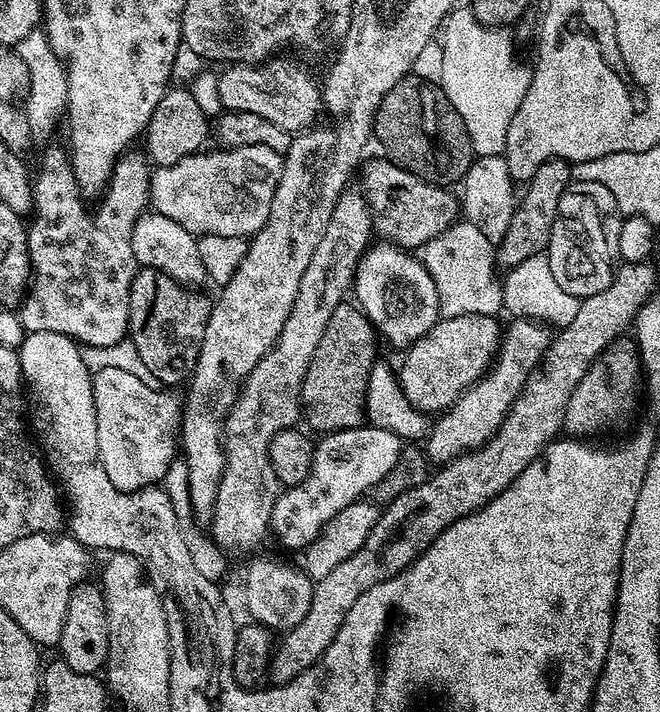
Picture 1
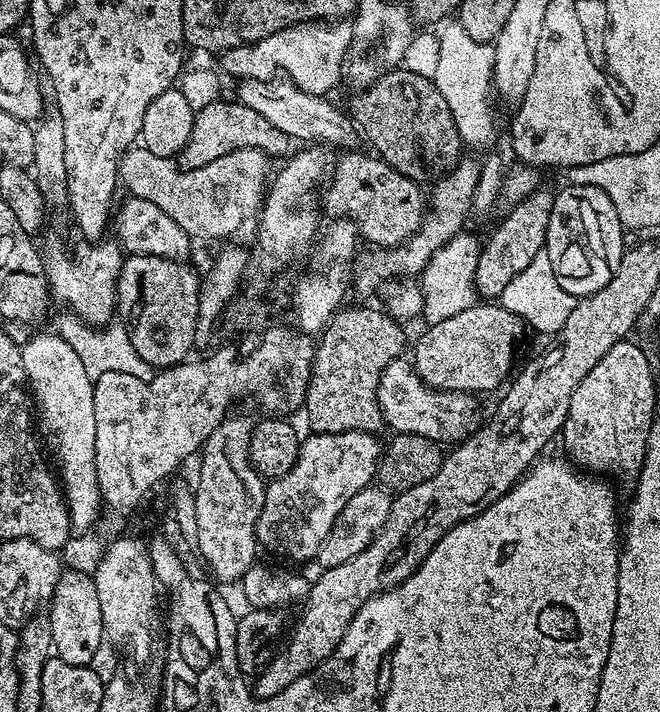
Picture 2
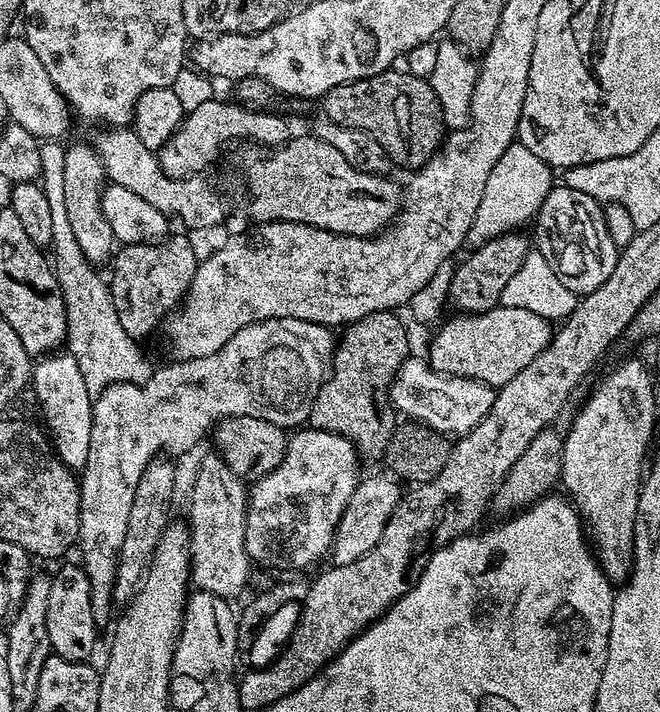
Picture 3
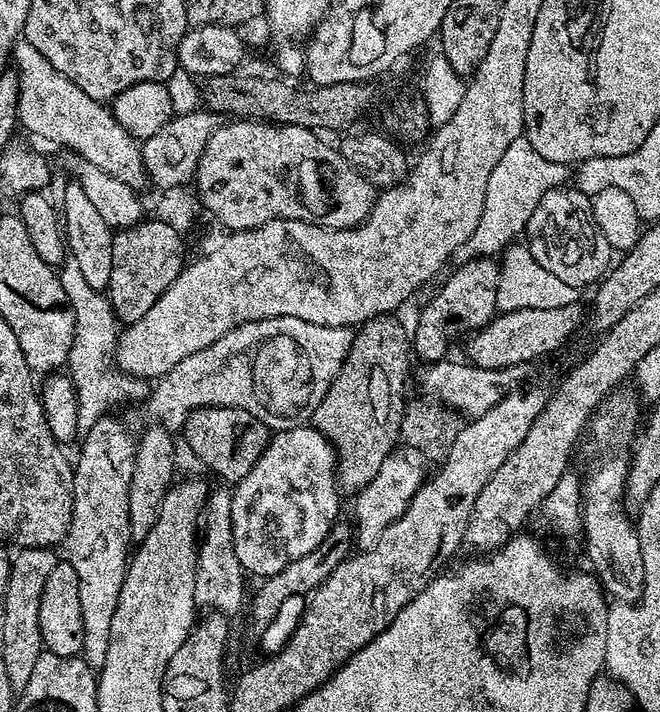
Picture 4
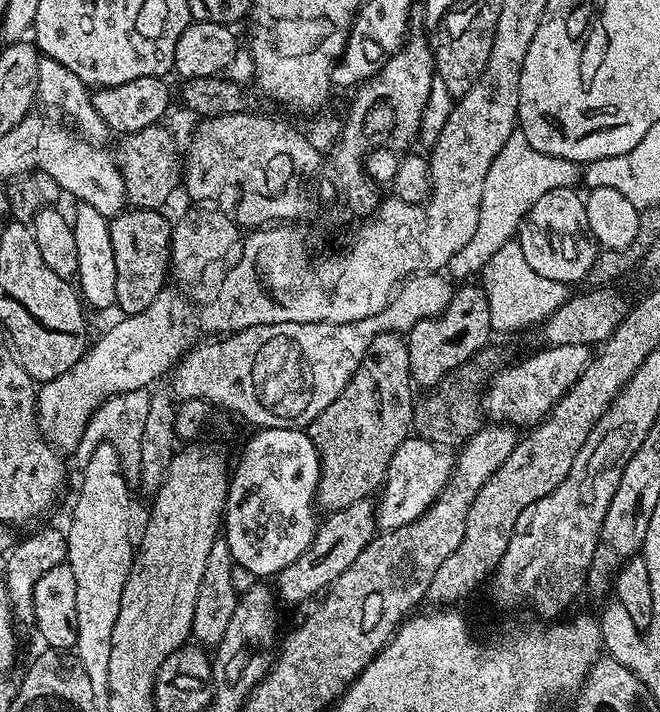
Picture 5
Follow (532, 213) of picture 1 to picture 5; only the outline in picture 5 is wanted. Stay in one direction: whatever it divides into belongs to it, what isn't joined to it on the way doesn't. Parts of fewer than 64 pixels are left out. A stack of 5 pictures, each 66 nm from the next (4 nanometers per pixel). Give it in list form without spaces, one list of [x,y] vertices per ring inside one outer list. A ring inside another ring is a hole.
[[[464,282],[453,291],[444,312],[417,324],[406,333],[406,343],[410,354],[409,377],[417,389],[435,389],[450,373],[469,360],[483,348],[489,347],[494,333],[490,322],[490,308],[486,302],[483,287],[476,282]]]

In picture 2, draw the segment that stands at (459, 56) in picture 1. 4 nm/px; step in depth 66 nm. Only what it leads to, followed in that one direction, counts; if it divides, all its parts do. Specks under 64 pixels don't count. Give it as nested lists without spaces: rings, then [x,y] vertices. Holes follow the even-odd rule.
[[[459,22],[448,23],[438,32],[441,45],[436,85],[442,98],[446,98],[446,103],[450,106],[450,115],[454,118],[454,126],[458,126],[461,141],[465,145],[473,144],[480,148],[483,144],[490,143],[496,132],[496,116],[492,113],[494,47],[491,43],[470,38],[470,34],[462,30]]]

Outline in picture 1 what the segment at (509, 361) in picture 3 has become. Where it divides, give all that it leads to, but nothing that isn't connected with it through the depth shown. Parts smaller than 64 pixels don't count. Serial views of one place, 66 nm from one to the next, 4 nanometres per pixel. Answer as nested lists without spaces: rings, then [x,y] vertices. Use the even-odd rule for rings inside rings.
[[[493,316],[441,318],[422,338],[409,344],[398,367],[400,385],[418,411],[439,414],[492,367],[500,349],[502,324]]]

